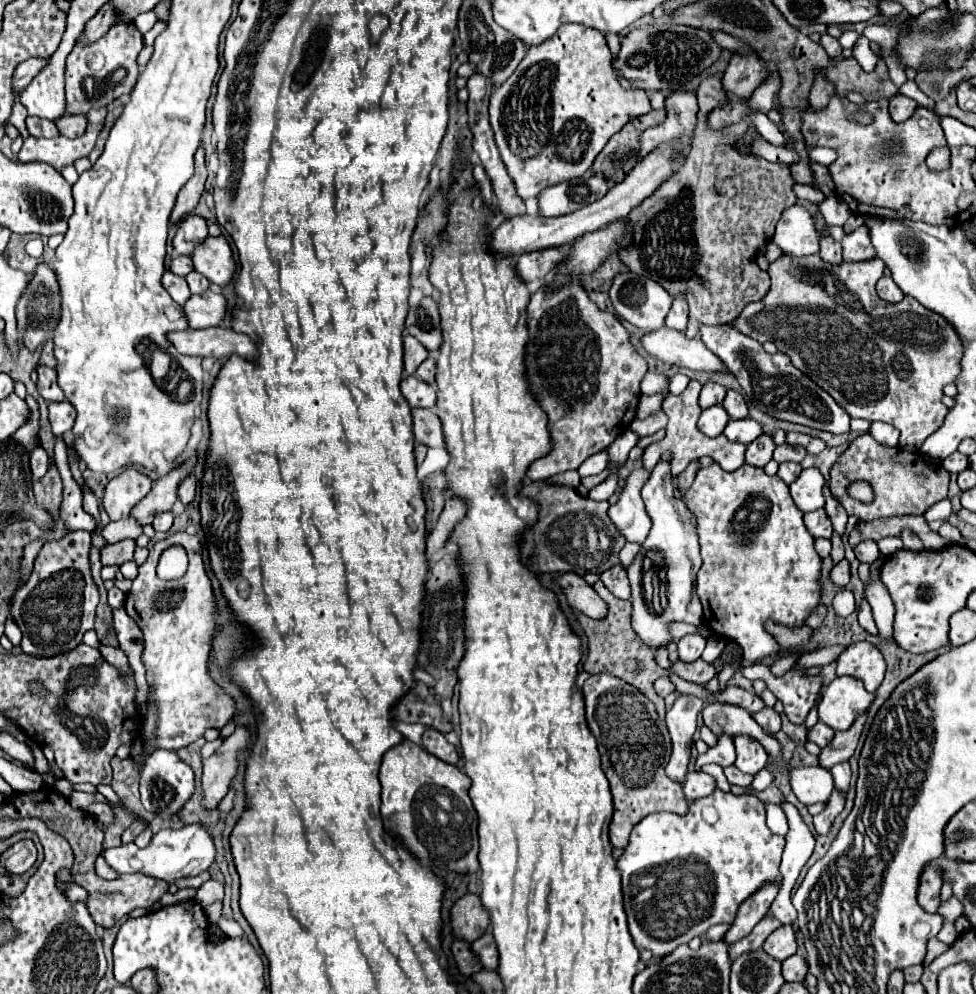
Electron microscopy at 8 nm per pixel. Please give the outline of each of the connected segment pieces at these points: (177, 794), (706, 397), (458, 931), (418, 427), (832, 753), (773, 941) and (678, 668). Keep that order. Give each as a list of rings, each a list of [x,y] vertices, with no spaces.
[[[154,750],[150,756],[146,756],[144,768],[140,772],[140,794],[142,804],[148,812],[160,818],[172,818],[194,794],[194,772],[186,762],[178,758],[176,752]]]
[[[714,382],[704,384],[704,388],[700,392],[700,406],[702,408],[710,408],[714,404],[722,404],[726,392],[728,392],[728,388],[724,388],[720,384],[714,384]]]
[[[476,894],[462,896],[450,910],[452,930],[458,938],[466,942],[474,942],[490,928],[490,916],[482,908],[482,902]]]
[[[414,408],[412,410],[412,418],[414,418],[414,436],[416,436],[416,442],[420,442],[424,446],[444,448],[442,422],[434,414],[434,410]]]
[[[868,710],[862,712],[862,716],[858,716],[858,720],[846,732],[836,732],[832,744],[822,748],[822,752],[820,752],[820,766],[832,768],[834,764],[850,760],[850,756],[856,750],[856,744],[858,744],[858,738],[862,734],[862,728],[866,724],[866,714],[868,714]]]
[[[780,926],[774,930],[768,940],[764,942],[764,950],[776,958],[776,960],[786,960],[788,956],[796,954],[796,938],[794,938],[794,928],[792,926]]]
[[[702,658],[696,660],[696,662],[692,662],[692,664],[684,664],[684,662],[678,660],[672,666],[672,670],[680,678],[684,678],[688,682],[694,682],[694,684],[706,684],[706,682],[710,682],[716,676],[716,668],[712,664],[708,664],[708,662],[704,662]]]

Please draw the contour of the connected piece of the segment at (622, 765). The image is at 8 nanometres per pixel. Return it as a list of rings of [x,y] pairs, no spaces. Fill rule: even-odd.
[[[596,674],[584,682],[586,720],[590,732],[598,740],[602,754],[602,770],[610,780],[614,796],[614,818],[610,824],[610,842],[616,848],[626,848],[632,828],[654,812],[686,814],[688,802],[682,786],[668,780],[664,768],[668,764],[672,742],[666,724],[656,714],[654,704],[634,686],[612,674]]]

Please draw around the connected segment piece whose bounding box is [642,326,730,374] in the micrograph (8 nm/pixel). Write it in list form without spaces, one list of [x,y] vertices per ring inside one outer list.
[[[660,328],[652,334],[646,334],[642,338],[644,348],[656,356],[658,360],[666,362],[666,364],[676,364],[688,370],[696,370],[696,372],[726,372],[730,374],[730,370],[722,364],[722,360],[718,360],[718,356],[714,356],[700,338],[686,338],[684,332],[678,330],[670,330],[670,328]]]

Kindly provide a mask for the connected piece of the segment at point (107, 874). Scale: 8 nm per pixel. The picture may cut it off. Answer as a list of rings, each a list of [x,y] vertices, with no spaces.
[[[98,856],[98,860],[96,860],[96,872],[98,872],[98,876],[102,876],[102,878],[118,878],[118,876],[120,876],[114,868],[108,866],[108,862],[106,862],[102,856]]]

